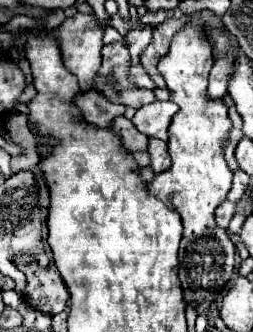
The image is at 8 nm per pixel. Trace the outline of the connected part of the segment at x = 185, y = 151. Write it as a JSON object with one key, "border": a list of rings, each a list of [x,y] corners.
{"border":[[[187,22],[185,28],[173,38],[169,52],[159,62],[171,100],[179,106],[169,126],[169,156],[171,168],[155,174],[147,184],[147,192],[169,208],[176,209],[183,220],[183,264],[179,264],[179,280],[185,304],[191,304],[197,314],[209,314],[211,304],[231,280],[235,266],[235,246],[215,222],[215,210],[227,200],[231,190],[233,172],[223,158],[223,142],[231,128],[227,106],[223,100],[207,98],[207,76],[213,66],[211,44],[203,38],[201,26]]]}

